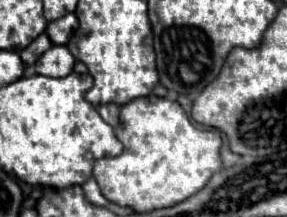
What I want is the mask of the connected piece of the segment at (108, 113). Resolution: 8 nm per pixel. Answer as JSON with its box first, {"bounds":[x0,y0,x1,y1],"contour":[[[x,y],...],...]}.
{"bounds":[98,104,120,128],"contour":[[[100,104],[100,106],[98,106],[98,114],[100,114],[102,120],[108,122],[112,128],[118,126],[118,112],[120,112],[120,106],[118,106],[118,104]]]}

